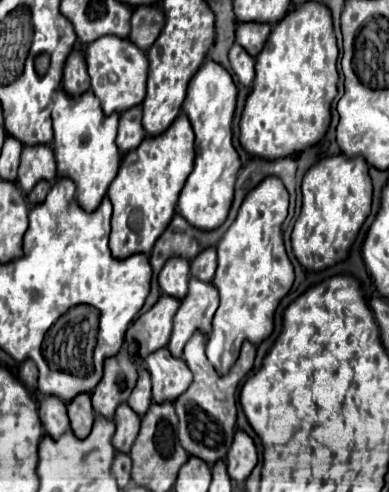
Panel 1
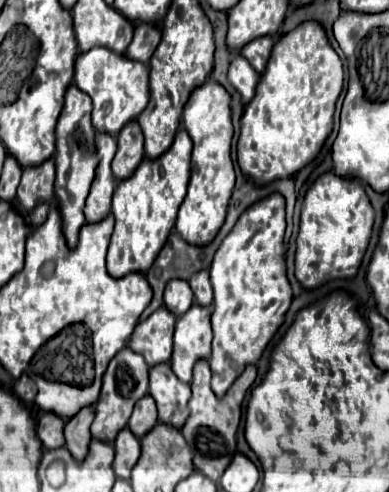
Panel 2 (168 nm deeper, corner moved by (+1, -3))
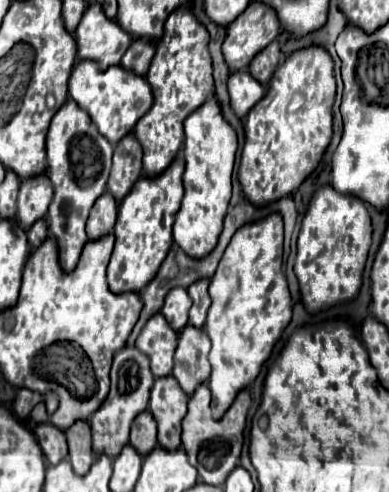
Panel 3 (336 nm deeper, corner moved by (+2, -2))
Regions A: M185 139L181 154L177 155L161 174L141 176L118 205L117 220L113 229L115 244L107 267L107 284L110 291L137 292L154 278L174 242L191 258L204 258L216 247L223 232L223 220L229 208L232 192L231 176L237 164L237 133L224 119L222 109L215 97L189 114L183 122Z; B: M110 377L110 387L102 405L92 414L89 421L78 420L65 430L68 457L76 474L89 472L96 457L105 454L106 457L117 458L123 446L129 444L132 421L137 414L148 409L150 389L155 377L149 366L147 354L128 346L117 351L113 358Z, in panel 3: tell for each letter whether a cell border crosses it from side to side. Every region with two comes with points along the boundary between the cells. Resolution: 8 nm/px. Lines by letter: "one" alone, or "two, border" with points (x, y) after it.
A: two, border (181, 153), (184, 162), (182, 175), (184, 192), (173, 217), (172, 239), (174, 241)
B: two, border (89, 421), (91, 448), (96, 456)

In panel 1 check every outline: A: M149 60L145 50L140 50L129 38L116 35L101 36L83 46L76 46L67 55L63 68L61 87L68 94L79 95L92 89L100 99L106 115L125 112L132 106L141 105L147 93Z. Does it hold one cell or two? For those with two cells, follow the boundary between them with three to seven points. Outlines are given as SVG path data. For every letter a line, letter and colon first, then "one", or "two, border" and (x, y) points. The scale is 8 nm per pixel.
A: two, border (84, 48), (85, 64), (91, 88)

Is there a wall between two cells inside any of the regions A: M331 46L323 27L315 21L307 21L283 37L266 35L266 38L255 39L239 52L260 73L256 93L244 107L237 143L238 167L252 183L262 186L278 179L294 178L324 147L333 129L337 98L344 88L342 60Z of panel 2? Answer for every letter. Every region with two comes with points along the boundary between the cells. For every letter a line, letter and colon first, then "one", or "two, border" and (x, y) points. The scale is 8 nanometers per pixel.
A: two, border (277, 38), (269, 56), (261, 74)

